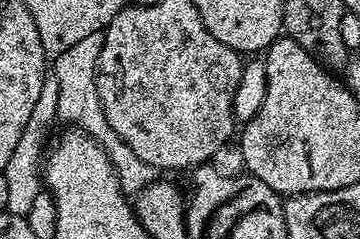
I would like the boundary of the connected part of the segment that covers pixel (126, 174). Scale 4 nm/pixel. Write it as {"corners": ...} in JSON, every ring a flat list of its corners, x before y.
{"corners":[[91,33,91,37,83,37,76,45,71,45,71,49,59,53,52,60,51,75,57,79,59,85,57,119,61,123,65,122,70,128,82,131,84,135,90,135,105,150,115,173,121,178,122,191,126,196,133,197,138,191,154,183,155,169,147,165,147,161,140,159,131,150,131,145,127,145,117,136,103,113,97,88,97,66,104,40,104,34]]}

